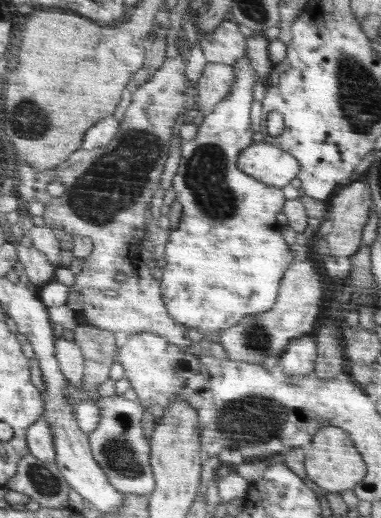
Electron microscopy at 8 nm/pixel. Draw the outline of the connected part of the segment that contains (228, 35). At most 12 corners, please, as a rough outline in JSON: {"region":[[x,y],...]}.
{"region":[[223,20],[201,37],[208,63],[234,65],[247,38]]}

